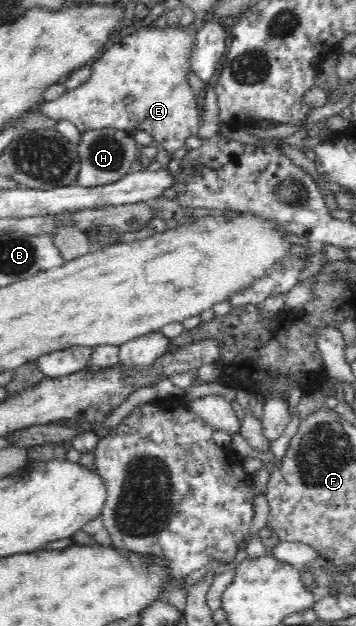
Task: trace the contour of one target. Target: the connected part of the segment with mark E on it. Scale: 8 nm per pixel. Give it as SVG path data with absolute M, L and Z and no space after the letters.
M167 24L163 29L152 25L126 35L120 42L112 44L102 54L102 58L93 63L90 78L82 86L67 89L66 94L56 100L42 101L34 108L35 112L56 122L68 120L76 125L81 133L100 128L117 128L131 133L145 130L152 135L155 142L160 142L168 153L184 148L184 141L189 136L196 135L201 124L201 101L196 100L194 90L186 79L188 70L191 70L190 57L193 56L198 31L192 24L185 29Z

